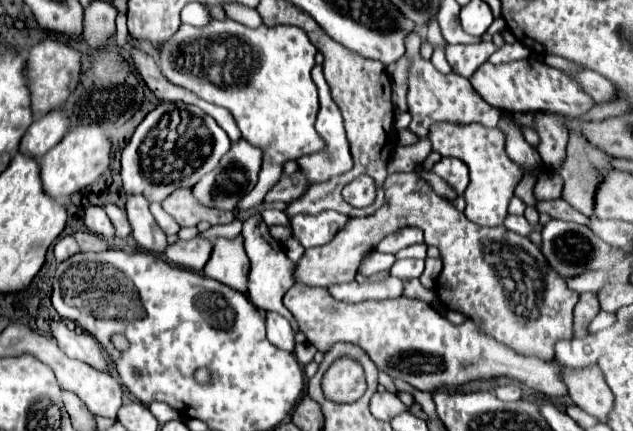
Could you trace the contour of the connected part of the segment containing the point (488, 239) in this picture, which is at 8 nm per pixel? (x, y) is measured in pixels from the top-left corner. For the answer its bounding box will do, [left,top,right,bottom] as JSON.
[294,172,580,362]

